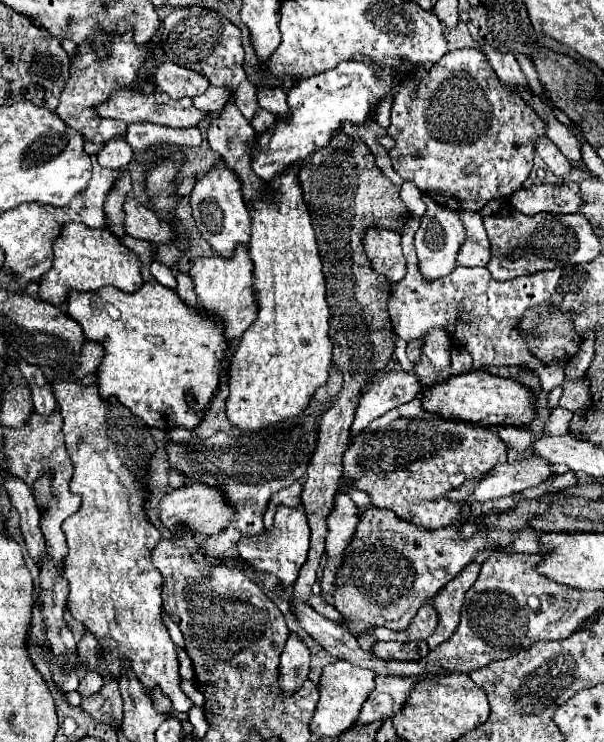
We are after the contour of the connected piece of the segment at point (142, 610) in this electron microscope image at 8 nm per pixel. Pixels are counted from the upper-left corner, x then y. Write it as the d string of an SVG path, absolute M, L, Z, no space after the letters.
M56 379L50 381L52 393L56 397L60 415L64 419L64 437L66 449L74 463L74 475L70 481L70 491L82 497L82 505L76 515L68 517L62 523L62 531L68 541L68 555L64 559L64 577L70 583L68 609L74 619L82 621L88 631L92 631L102 645L106 657L106 671L114 677L120 675L124 661L132 663L134 673L144 683L146 689L154 685L162 687L164 693L172 699L174 711L186 713L192 701L182 693L180 675L178 675L178 657L172 639L162 623L162 575L152 565L152 549L160 541L160 531L150 523L144 503L148 501L148 469L150 459L156 455L156 441L150 433L150 427L136 417L118 397L102 399L98 385L82 385L78 381Z

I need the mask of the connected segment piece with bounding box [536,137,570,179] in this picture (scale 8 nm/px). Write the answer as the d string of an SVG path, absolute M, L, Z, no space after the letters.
M548 137L538 139L536 153L544 159L544 163L550 167L550 171L554 173L554 177L566 179L566 175L570 173L570 163L566 161L566 157L558 151L558 147Z

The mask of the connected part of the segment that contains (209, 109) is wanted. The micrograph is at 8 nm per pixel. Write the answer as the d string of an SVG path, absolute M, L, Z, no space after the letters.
M210 85L202 95L194 97L194 105L206 113L216 113L220 111L232 97L232 91L226 87L214 87Z

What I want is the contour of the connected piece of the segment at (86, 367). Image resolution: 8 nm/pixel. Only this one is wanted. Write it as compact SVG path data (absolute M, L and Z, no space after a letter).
M88 341L82 351L82 365L78 365L76 379L82 379L84 375L94 373L98 369L98 365L102 363L104 355L106 355L106 349L102 349L102 345L98 341Z

